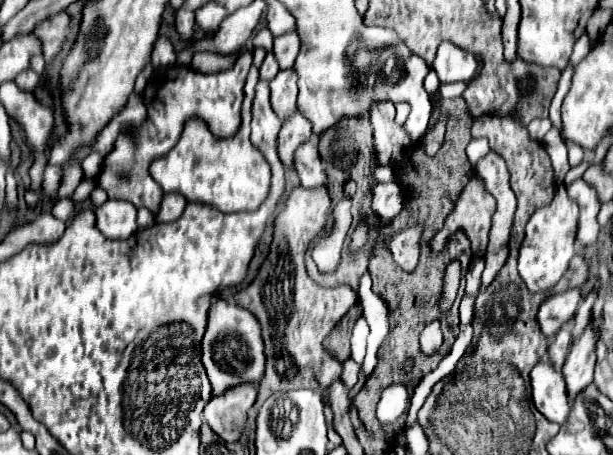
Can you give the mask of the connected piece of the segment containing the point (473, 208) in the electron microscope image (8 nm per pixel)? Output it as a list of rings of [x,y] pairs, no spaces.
[[[477,175],[471,177],[471,181],[461,191],[455,209],[449,213],[446,219],[445,229],[441,229],[433,241],[433,251],[439,251],[449,241],[449,235],[463,231],[471,241],[473,255],[481,257],[485,255],[487,241],[489,241],[489,229],[491,229],[491,217],[495,213],[495,201],[485,193],[485,187],[481,185],[481,179]]]

